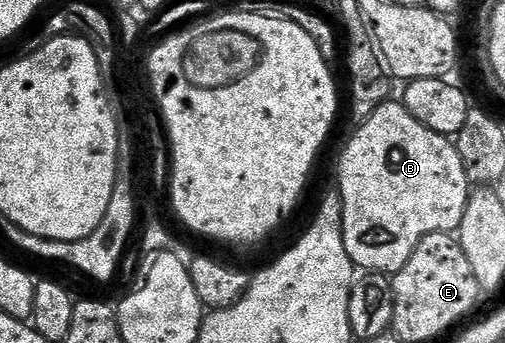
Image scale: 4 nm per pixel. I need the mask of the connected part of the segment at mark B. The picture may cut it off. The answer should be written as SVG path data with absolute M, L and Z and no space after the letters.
M390 101L379 105L369 120L356 130L337 167L336 186L341 193L343 241L354 268L392 277L403 269L403 265L407 265L415 245L419 245L427 233L453 233L460 228L471 184L463 169L456 142L450 136L427 129L427 125L419 125L419 121L407 113L404 102Z

